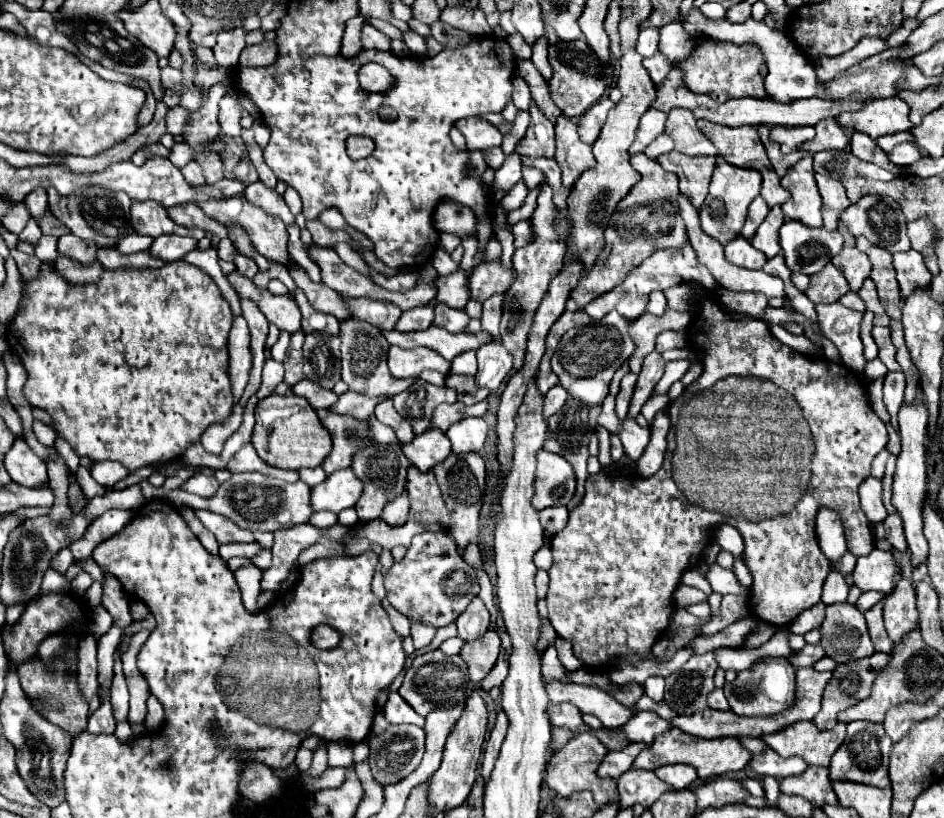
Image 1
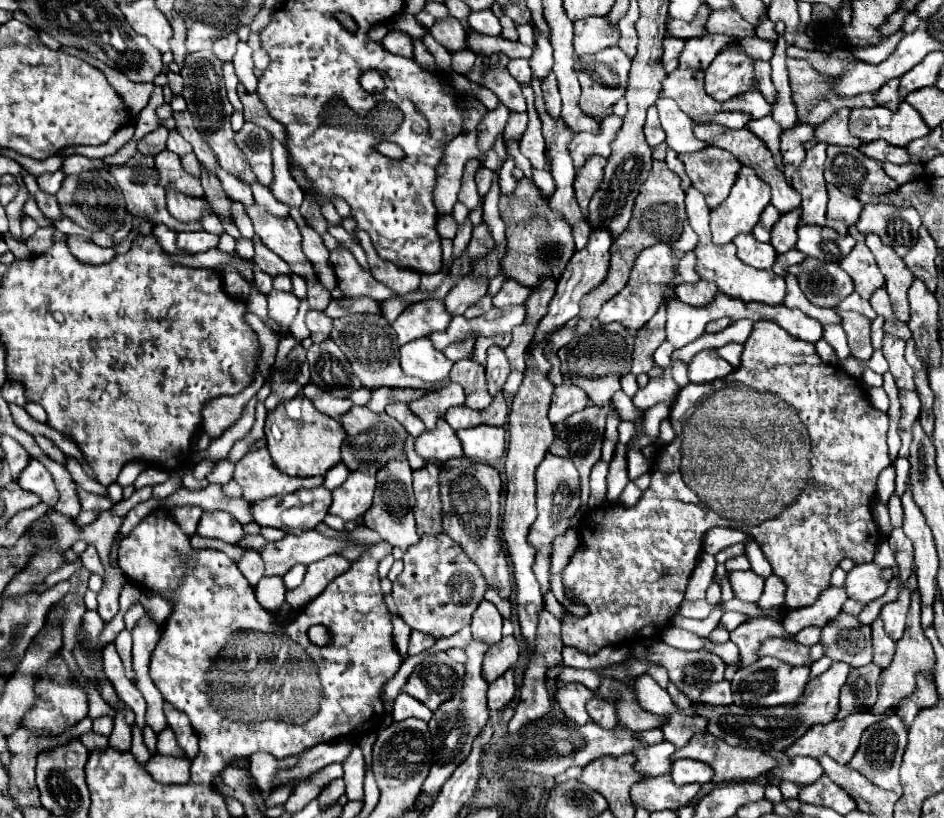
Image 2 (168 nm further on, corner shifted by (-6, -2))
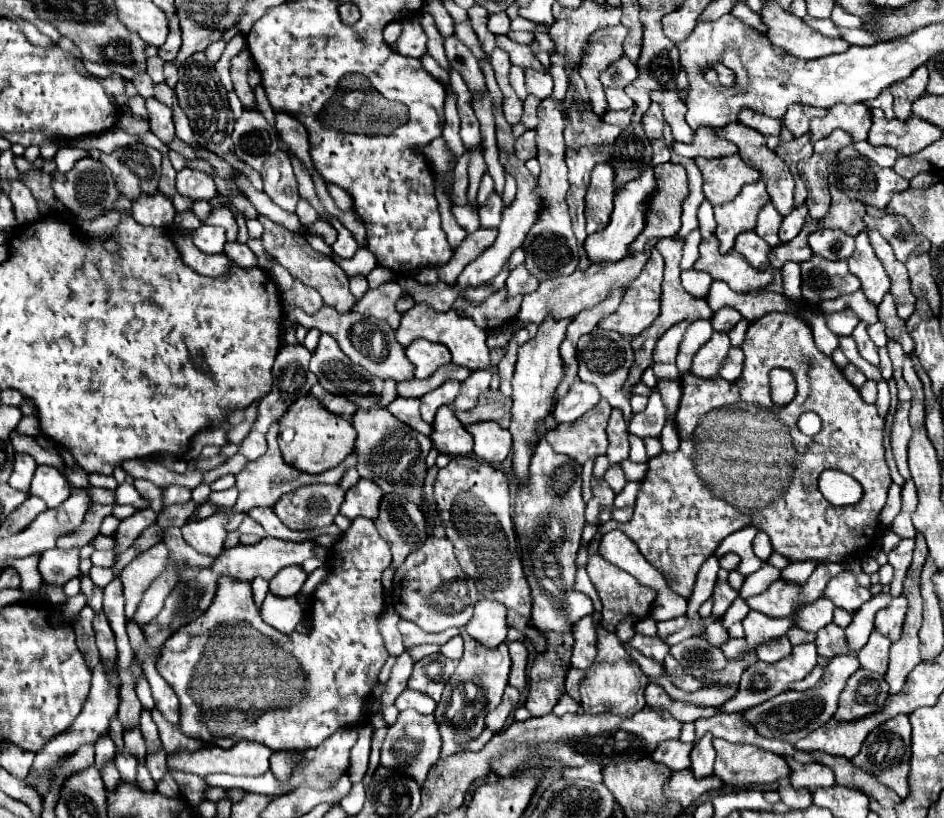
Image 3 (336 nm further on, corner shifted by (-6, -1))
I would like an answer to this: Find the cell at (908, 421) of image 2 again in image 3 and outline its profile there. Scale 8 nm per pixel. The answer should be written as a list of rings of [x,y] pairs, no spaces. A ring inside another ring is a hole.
[[[900,403],[896,413],[894,413],[894,423],[892,423],[892,431],[890,431],[890,439],[892,439],[892,451],[894,451],[894,459],[898,465],[900,475],[908,481],[910,479],[910,469],[908,469],[908,461],[906,461],[906,449],[908,449],[908,439],[912,435],[910,423],[908,423],[908,411],[910,411],[910,403]]]

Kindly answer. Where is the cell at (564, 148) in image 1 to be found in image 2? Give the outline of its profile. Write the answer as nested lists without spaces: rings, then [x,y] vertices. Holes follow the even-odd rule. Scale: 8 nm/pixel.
[[[590,156],[584,162],[584,166],[576,172],[574,192],[576,192],[576,200],[580,204],[580,210],[584,214],[586,214],[586,208],[588,208],[588,200],[592,198],[592,194],[596,192],[596,186],[602,180],[604,164],[606,164],[606,158],[602,158],[602,156]]]

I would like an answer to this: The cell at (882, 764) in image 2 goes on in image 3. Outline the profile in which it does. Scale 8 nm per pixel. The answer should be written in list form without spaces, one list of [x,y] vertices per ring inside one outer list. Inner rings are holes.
[[[898,715],[898,717],[882,723],[880,727],[876,727],[876,731],[872,731],[872,735],[868,735],[868,739],[864,741],[864,747],[852,759],[852,763],[856,763],[856,767],[868,771],[870,775],[876,775],[876,779],[880,779],[880,783],[894,789],[904,799],[908,795],[910,757],[912,757],[912,751],[910,751],[910,721],[908,721],[908,715]]]

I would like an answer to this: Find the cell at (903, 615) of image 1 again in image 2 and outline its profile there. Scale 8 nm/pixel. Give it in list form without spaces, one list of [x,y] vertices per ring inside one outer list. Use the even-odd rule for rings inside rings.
[[[902,588],[898,600],[886,604],[882,608],[882,612],[880,612],[884,628],[886,628],[888,636],[892,636],[894,642],[902,638],[904,624],[906,624],[906,614],[910,610],[910,602],[912,602],[912,590],[910,588]]]

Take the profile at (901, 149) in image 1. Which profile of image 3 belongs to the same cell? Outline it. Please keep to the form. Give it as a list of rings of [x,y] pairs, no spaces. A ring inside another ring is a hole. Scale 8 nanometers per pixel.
[[[868,141],[854,143],[854,147],[856,147],[862,155],[866,155],[870,161],[878,163],[880,167],[892,167],[892,165],[896,163],[896,159],[898,159],[896,149],[892,149],[892,147],[874,147],[874,145],[870,145]]]

